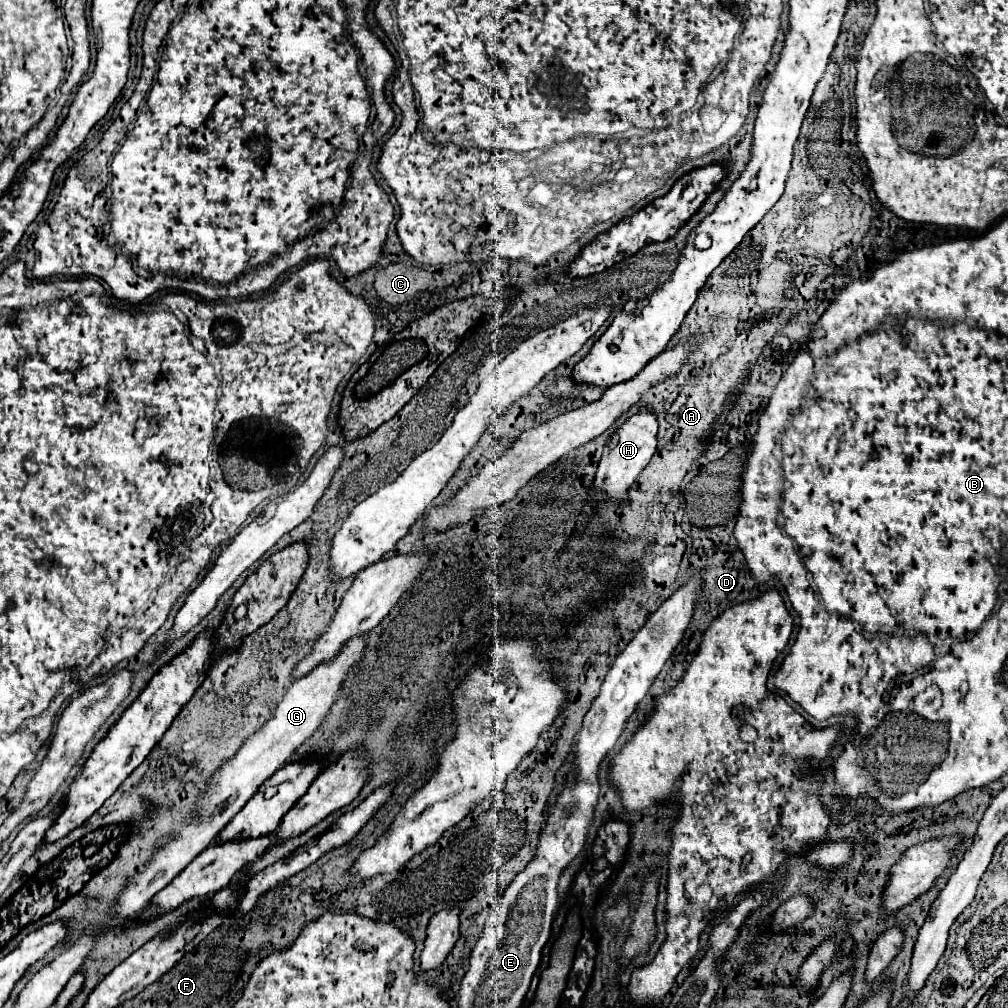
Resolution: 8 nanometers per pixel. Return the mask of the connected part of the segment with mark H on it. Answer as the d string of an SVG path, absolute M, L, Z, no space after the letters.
M644 405L636 415L628 417L608 439L598 471L594 481L594 491L606 493L606 497L624 501L628 497L630 485L636 481L636 477L642 473L642 469L648 465L650 457L656 451L656 433L658 433L658 419L652 413L650 405Z

